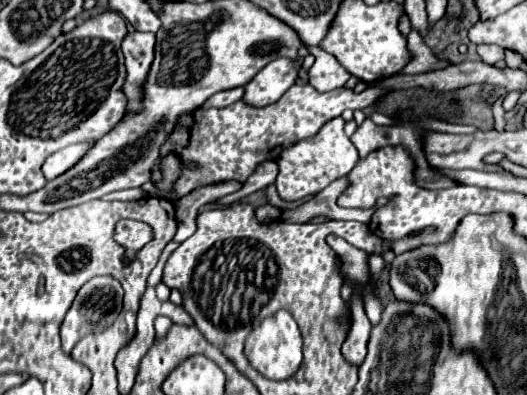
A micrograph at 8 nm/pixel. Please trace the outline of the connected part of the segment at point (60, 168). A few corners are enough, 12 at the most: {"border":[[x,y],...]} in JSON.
{"border":[[78,143],[50,155],[44,177],[50,181],[68,171],[92,143]]}

